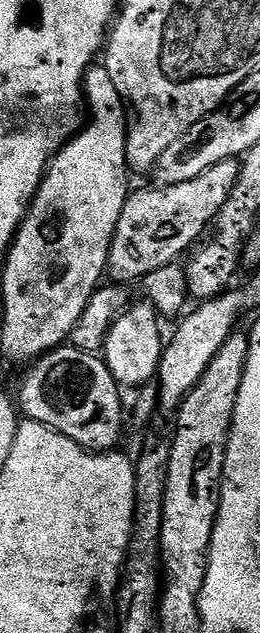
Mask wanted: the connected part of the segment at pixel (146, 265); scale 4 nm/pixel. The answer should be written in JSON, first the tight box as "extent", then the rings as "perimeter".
{"extent":[107,158,240,284],"perimeter":[[[238,158],[221,160],[221,164],[209,168],[197,176],[197,180],[172,186],[155,184],[152,190],[128,193],[121,220],[117,220],[113,244],[109,248],[107,274],[110,281],[115,284],[138,283],[153,272],[179,262],[182,254],[186,255],[200,241],[199,234],[208,233],[225,200],[229,200],[231,190],[239,179],[240,165]]]}

